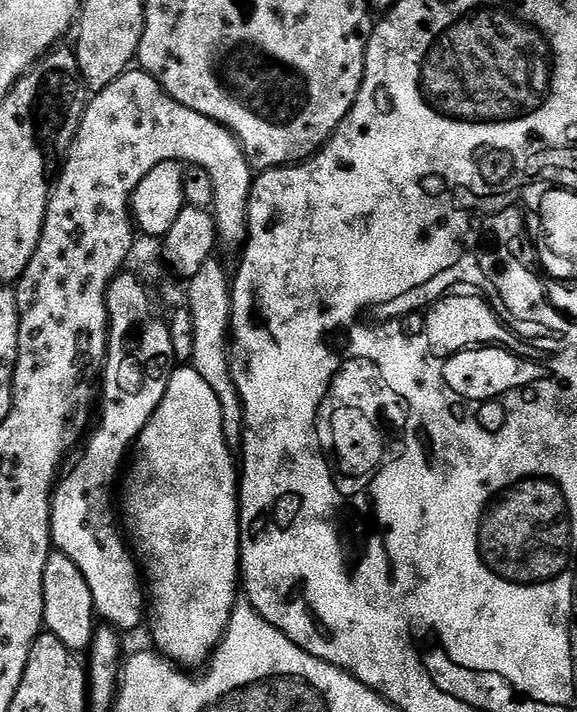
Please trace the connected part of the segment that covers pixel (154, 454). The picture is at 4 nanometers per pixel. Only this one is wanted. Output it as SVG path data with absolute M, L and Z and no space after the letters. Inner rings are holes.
M177 366L172 370L172 377L166 386L166 394L154 410L150 422L142 430L139 440L134 445L134 455L127 469L128 481L124 484L124 516L122 512L122 528L142 565L146 577L146 592L150 597L150 620L152 616L152 640L155 651L167 656L173 664L188 670L196 670L207 665L211 655L224 639L224 632L232 617L232 611L238 603L238 581L240 580L240 498L238 495L238 464L234 461L234 453L228 448L226 434L222 426L222 406L218 406L218 394L210 390L206 378L198 374L190 366Z

